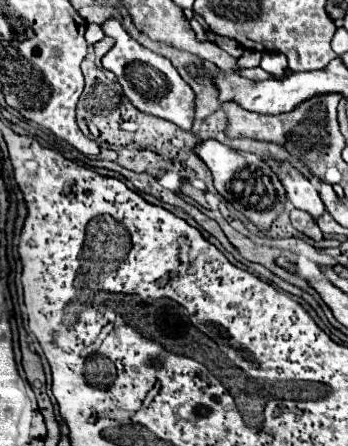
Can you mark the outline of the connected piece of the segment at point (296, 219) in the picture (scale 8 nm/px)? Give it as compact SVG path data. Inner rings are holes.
M293 208L293 210L291 210L291 224L293 224L299 232L303 232L305 236L309 236L311 240L317 240L317 242L319 242L319 240L323 238L317 222L313 220L313 216L309 216L309 212L303 212L303 210Z

